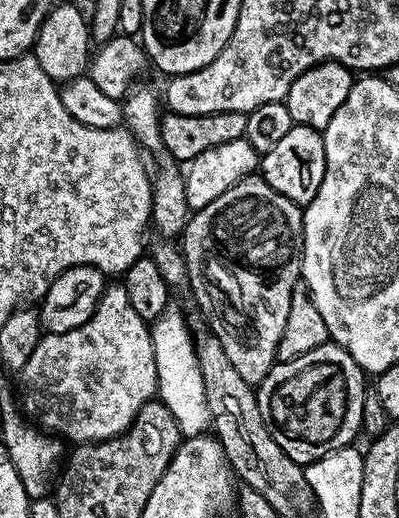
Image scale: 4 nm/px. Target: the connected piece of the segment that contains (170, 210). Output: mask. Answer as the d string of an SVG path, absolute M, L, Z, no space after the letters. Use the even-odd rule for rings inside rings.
M136 86L122 100L123 123L128 131L135 136L136 143L144 152L155 154L155 167L153 163L153 190L151 193L151 223L160 231L162 238L167 241L182 236L183 230L187 228L187 220L193 212L189 201L185 197L185 171L173 156L166 151L161 141L161 129L159 121L161 118L161 99L155 96L151 87ZM160 107L160 111L159 111ZM175 235L175 236L174 236Z

